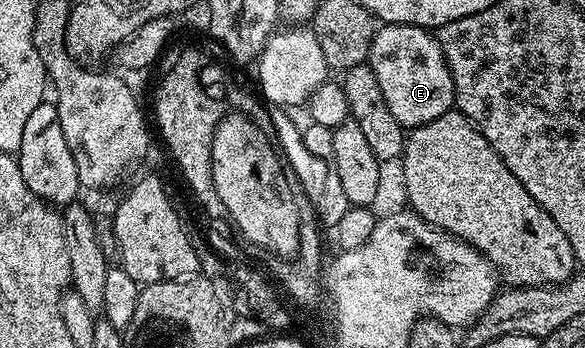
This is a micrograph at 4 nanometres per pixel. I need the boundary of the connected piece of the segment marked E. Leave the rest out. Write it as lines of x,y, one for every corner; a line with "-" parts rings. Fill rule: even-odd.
380,24
375,30
375,38
371,40
369,64
373,75
377,75
377,83
381,83
381,95
385,95
389,111
397,115
397,123
401,123
404,130
416,129
419,125
452,112
455,103
453,75
439,46
438,36
434,32
425,30
420,25

